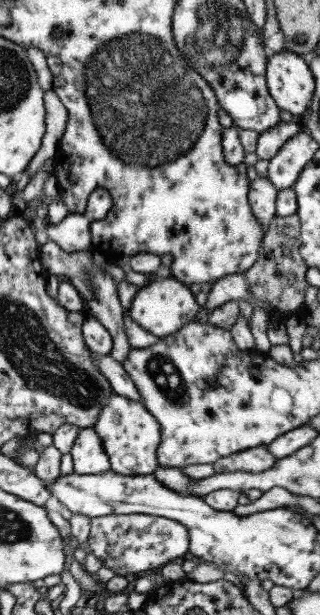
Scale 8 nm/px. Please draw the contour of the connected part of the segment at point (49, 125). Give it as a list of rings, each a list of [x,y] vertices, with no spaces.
[[[52,90],[44,92],[43,104],[45,129],[39,149],[37,149],[35,156],[29,161],[25,169],[26,173],[29,174],[29,179],[42,168],[47,159],[54,157],[59,138],[63,133],[68,118],[67,110],[61,105]]]

